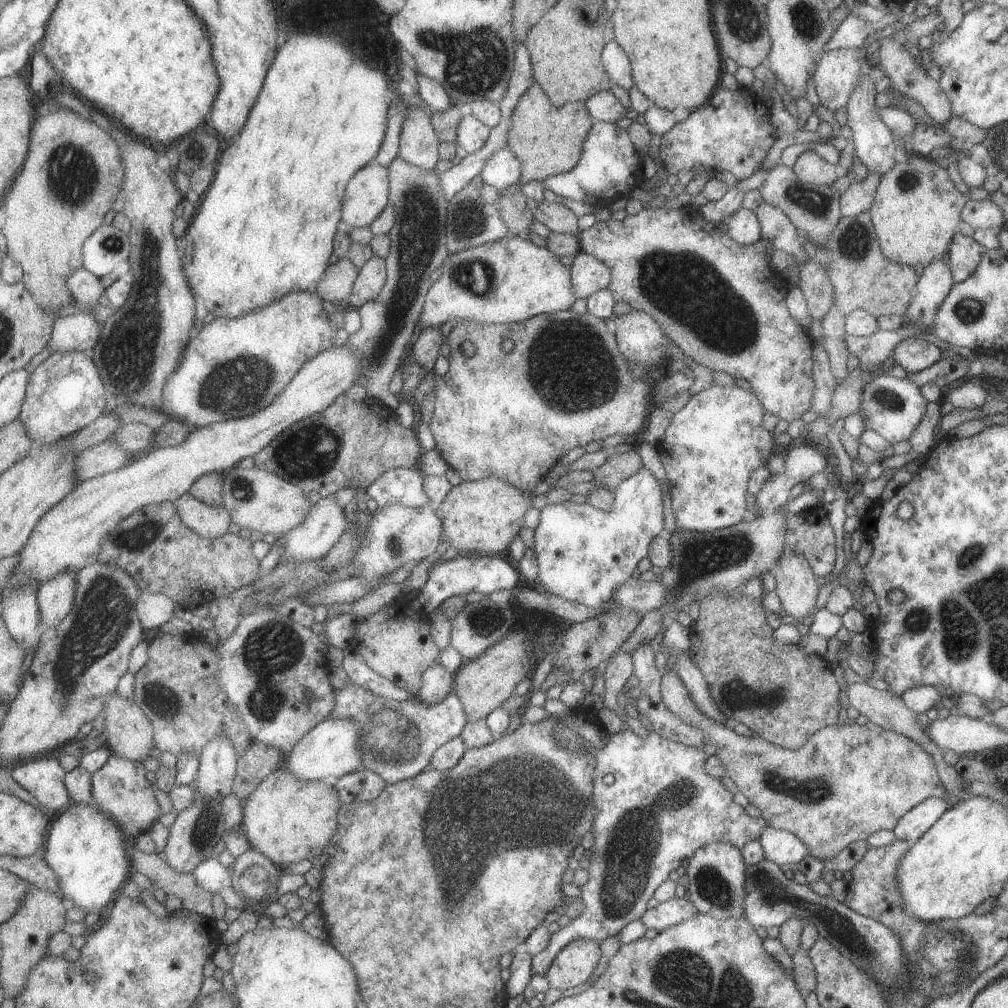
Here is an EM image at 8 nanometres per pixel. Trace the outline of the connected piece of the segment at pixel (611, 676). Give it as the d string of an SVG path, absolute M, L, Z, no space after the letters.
M618 650L607 662L604 670L607 690L602 696L604 702L617 702L618 693L624 688L628 678L633 676L633 659L630 653Z

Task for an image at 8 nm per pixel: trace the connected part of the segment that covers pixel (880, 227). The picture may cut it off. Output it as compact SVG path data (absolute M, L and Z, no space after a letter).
M910 154L906 162L896 164L888 173L882 175L878 184L869 212L881 252L892 263L912 267L920 263L926 267L932 261L943 260L961 224L961 211L968 198L955 188L947 170L930 159L931 156Z

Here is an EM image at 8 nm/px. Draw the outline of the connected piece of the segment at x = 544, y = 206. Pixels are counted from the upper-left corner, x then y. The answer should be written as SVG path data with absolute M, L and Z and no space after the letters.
M545 200L538 205L534 212L536 220L546 224L552 233L580 235L581 217L564 203L556 204Z

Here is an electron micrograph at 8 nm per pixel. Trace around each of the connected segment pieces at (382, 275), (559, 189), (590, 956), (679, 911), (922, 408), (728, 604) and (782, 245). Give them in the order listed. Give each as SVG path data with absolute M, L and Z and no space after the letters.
M375 256L361 269L361 274L352 296L354 308L359 306L360 309L368 302L376 301L387 286L388 280L389 267L387 259Z
M597 121L587 136L584 153L577 168L544 180L544 186L562 197L599 207L608 206L610 202L614 202L614 198L630 198L630 192L646 180L640 156L636 154L626 129L618 128L615 123Z
M585 939L570 944L546 976L551 987L565 991L593 980L603 957L599 944Z
M674 897L668 902L662 902L656 907L648 908L640 920L647 929L652 928L660 932L678 925L685 919L690 919L695 913L698 913L698 910L687 897L683 899Z
M884 373L874 377L865 385L862 396L863 400L859 413L863 418L865 429L880 434L885 440L888 440L890 445L909 439L918 427L918 424L922 421L929 404L929 401L922 395L920 387L914 382L911 382L908 378L902 379L886 376Z
M760 577L748 580L747 583L743 583L732 593L726 593L721 589L713 588L712 591L699 601L700 616L698 616L698 620L696 620L694 627L691 628L690 649L688 650L688 654L690 654L705 679L711 700L718 706L718 709L722 712L722 715L728 719L728 722L737 721L738 723L745 724L752 731L754 736L761 737L763 740L784 749L797 750L818 730L838 725L839 712L841 709L839 698L840 692L843 689L843 684L841 683L838 668L830 664L823 656L818 654L807 654L798 645L778 645L773 640L773 629L768 625L767 611L762 605L765 594L766 591L763 588L762 578Z
M764 203L753 211L761 225L761 236L769 239L773 248L795 256L799 266L807 253L803 248L803 236L792 225L788 216L782 210Z

